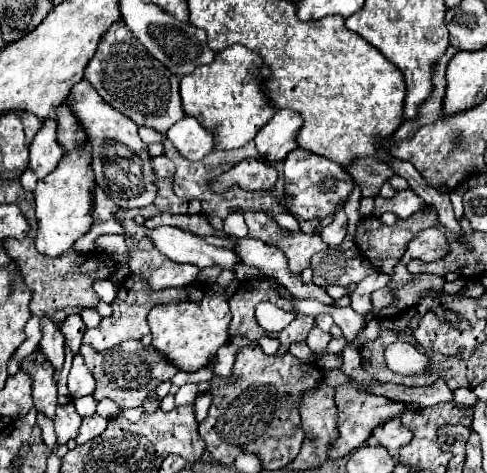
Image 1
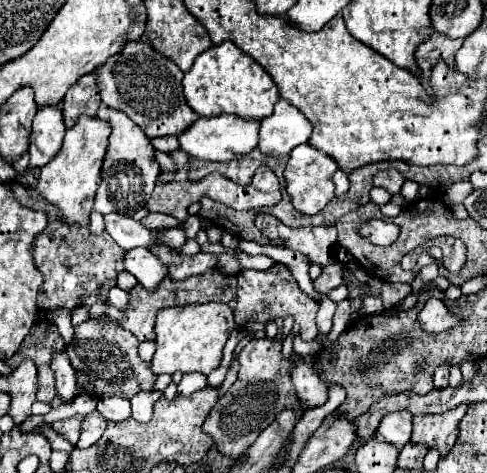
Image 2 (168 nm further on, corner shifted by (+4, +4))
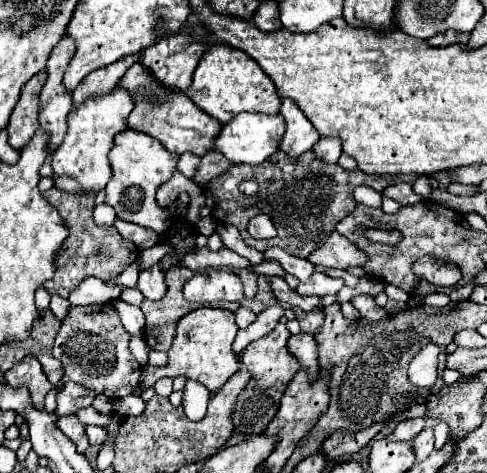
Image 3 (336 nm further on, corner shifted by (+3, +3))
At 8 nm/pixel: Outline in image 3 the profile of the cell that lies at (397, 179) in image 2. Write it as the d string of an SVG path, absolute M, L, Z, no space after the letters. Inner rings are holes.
M407 182L391 184L391 186L387 186L381 194L383 194L383 196L387 196L387 198L397 200L397 202L399 202L399 204L403 204L403 206L407 206L407 204L415 204L415 202L419 202L419 200L421 200L421 198L413 192L411 184L407 184Z

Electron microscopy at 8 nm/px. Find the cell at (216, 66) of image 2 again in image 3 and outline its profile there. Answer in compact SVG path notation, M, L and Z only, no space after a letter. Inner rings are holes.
M213 44L205 50L195 74L193 84L185 90L193 104L203 112L217 118L219 122L229 122L239 112L263 112L277 114L281 98L275 90L275 84L259 68L259 64L241 50L235 50L229 44Z

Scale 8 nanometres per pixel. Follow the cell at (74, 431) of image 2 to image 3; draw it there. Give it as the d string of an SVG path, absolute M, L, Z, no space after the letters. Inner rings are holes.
M65 416L63 420L57 420L57 428L75 442L77 452L85 452L89 448L87 436L85 436L85 424L79 422L77 416Z

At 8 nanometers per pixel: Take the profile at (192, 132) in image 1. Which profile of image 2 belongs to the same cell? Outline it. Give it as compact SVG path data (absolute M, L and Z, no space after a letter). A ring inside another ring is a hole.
M220 115L220 117L202 117L192 123L180 137L180 147L196 159L204 161L232 161L248 155L258 145L258 119L242 119L238 115Z

